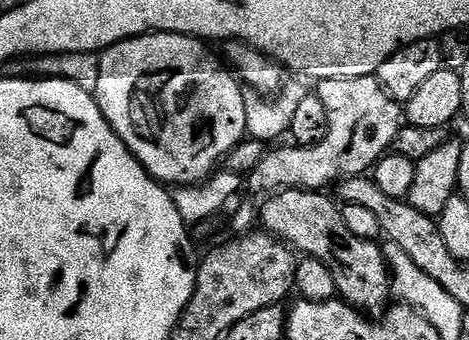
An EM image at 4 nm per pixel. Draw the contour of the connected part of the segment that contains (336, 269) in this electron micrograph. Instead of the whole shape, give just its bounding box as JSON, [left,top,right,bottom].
[259,188,390,318]

